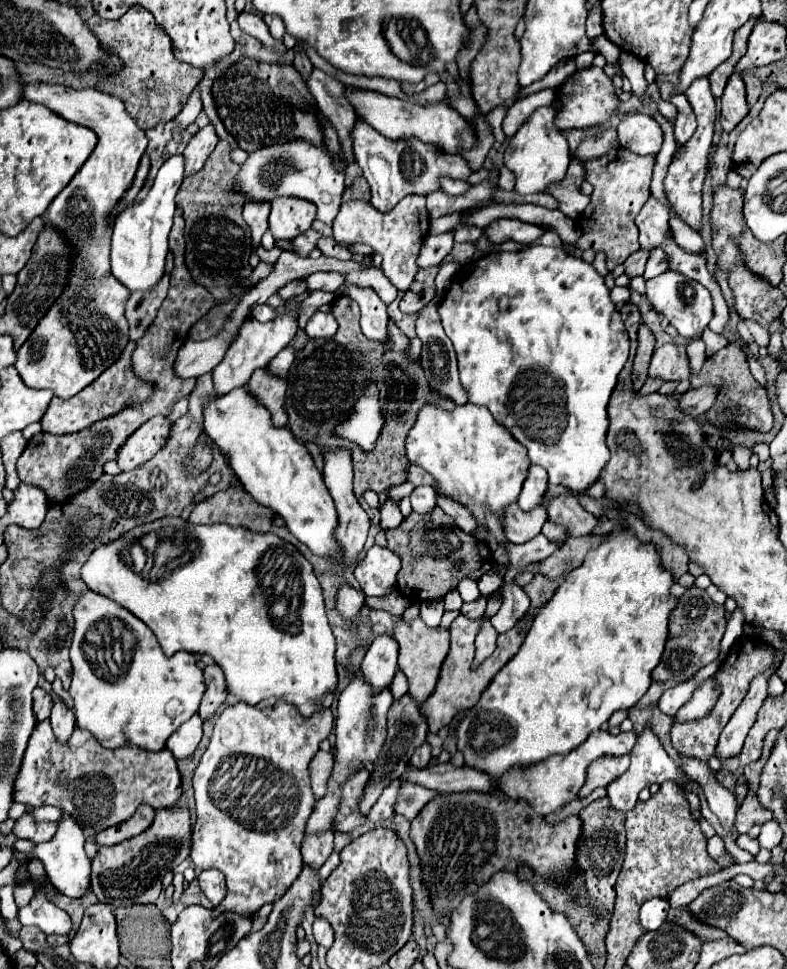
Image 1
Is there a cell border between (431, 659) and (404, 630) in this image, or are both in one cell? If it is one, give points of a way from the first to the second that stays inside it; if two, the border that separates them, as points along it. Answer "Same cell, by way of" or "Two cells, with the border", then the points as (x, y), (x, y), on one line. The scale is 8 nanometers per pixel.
Same cell, by way of (413, 649)

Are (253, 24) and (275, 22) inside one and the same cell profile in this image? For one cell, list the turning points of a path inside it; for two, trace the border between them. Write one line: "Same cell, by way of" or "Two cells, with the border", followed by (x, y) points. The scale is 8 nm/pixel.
Two cells, with the border (262, 16), (264, 22), (269, 28), (272, 37), (274, 37), (274, 39), (276, 39), (277, 41), (282, 41)

